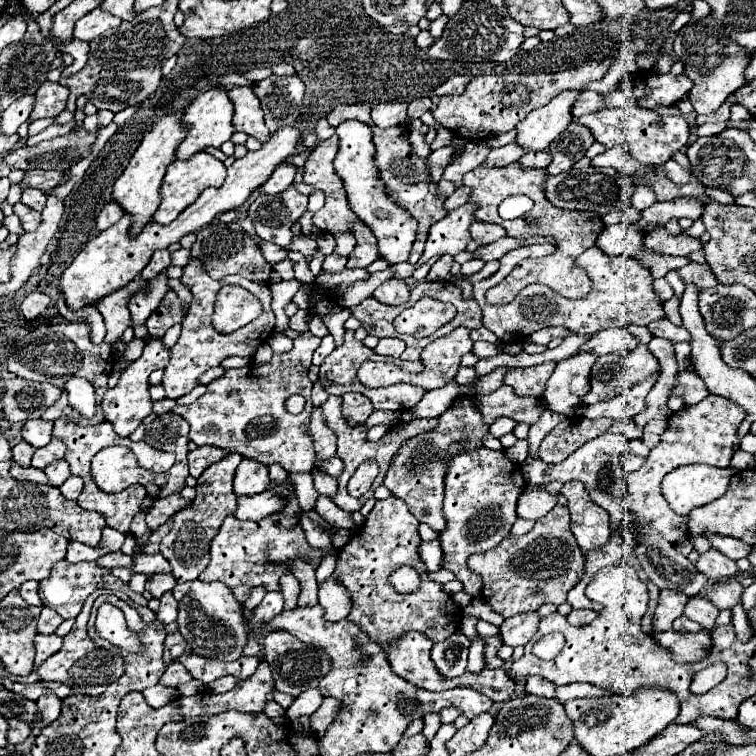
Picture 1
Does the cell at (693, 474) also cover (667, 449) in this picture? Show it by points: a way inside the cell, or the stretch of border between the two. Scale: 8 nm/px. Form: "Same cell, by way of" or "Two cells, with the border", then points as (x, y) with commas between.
Two cells, with the border (670, 506), (666, 498), (663, 498), (661, 490), (662, 481), (670, 471), (691, 464), (713, 465), (719, 468), (728, 468), (730, 466)

